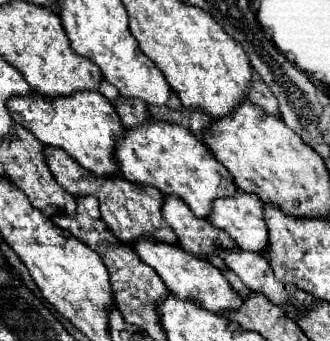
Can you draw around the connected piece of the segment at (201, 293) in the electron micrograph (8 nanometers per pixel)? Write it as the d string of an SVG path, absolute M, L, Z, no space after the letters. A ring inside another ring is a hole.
M140 239L140 243L132 243L132 249L140 255L140 259L150 265L164 285L170 289L172 295L178 299L194 299L198 305L212 313L224 313L228 309L236 309L242 305L240 295L230 287L230 283L224 279L224 275L206 259L196 259L194 255L188 255L180 245L176 243L156 243L156 239Z

